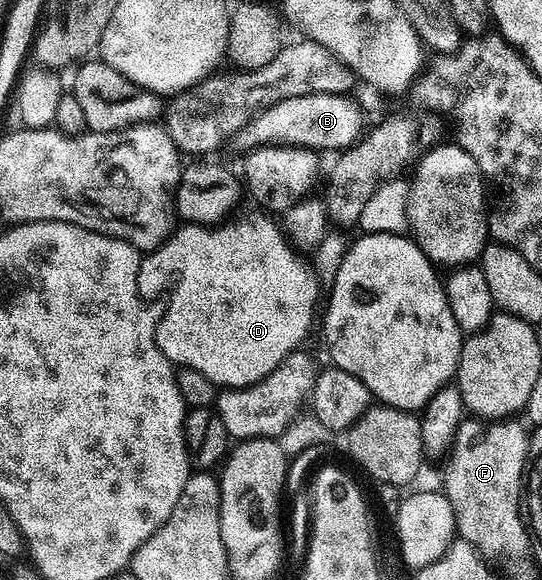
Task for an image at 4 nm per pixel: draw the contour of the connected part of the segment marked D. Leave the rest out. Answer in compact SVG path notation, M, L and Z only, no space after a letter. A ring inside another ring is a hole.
M257 214L261 215L255 216L254 219L241 219L238 223L226 221L220 225L190 223L178 226L156 251L150 251L142 258L141 268L137 274L137 288L142 297L159 294L161 283L165 283L166 289L169 290L169 304L166 305L165 312L157 319L157 347L169 358L170 363L177 367L199 369L199 373L203 373L203 377L207 377L221 389L249 387L252 383L258 383L267 373L274 371L292 351L298 350L304 344L301 342L304 341L305 333L313 321L313 309L317 305L319 284L312 275L310 264L306 260L304 263L301 260L304 258L290 247L281 233L280 226L274 220L272 223L269 220L272 218L268 214Z

